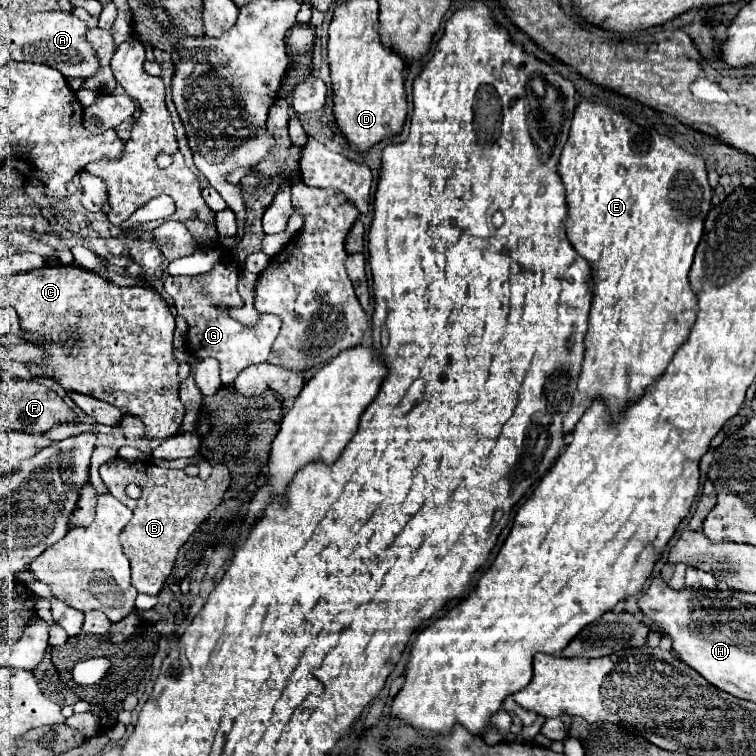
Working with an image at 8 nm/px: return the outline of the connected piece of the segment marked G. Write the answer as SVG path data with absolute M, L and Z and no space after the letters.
M224 256L208 274L202 276L168 276L164 280L164 290L174 300L178 314L188 322L188 348L196 358L216 358L220 362L220 378L224 386L234 384L236 376L248 368L250 364L266 362L270 356L270 348L280 330L280 318L272 314L262 314L256 328L246 328L240 322L228 316L230 306L244 306L242 298L236 292L240 268L232 260L232 256Z

